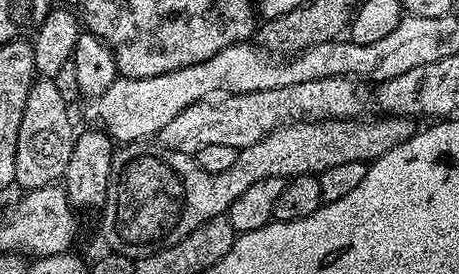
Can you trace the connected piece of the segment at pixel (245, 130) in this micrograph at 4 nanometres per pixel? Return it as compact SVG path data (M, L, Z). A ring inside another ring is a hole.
M329 77L305 81L292 87L256 91L255 93L219 93L192 103L156 134L165 148L177 153L197 155L200 147L212 147L212 143L228 143L228 147L249 149L257 146L261 137L281 127L285 121L303 119L354 119L362 109L362 97L358 94L359 82L352 77Z

